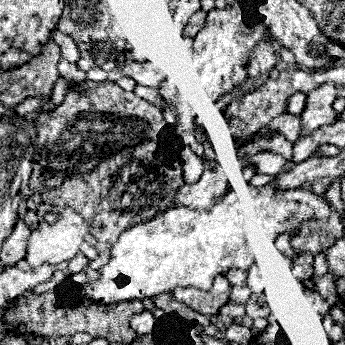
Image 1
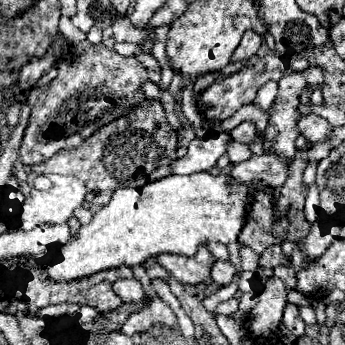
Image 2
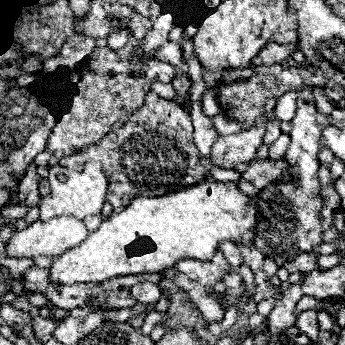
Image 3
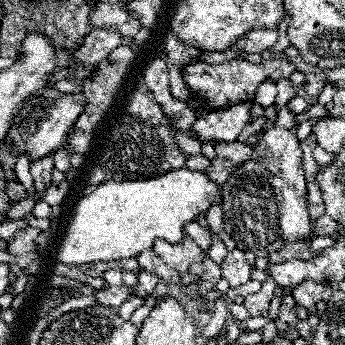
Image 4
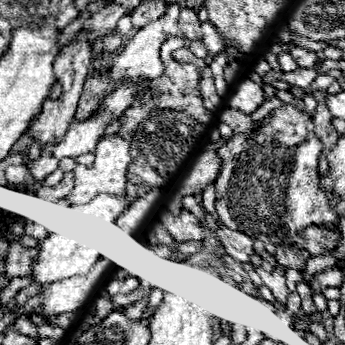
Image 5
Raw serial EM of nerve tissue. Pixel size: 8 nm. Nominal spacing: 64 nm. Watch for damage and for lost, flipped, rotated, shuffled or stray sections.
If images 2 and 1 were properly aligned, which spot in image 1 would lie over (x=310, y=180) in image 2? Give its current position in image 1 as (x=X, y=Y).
(x=342, y=184)

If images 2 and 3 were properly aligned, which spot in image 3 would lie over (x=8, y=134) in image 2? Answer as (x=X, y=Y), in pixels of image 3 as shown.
(x=35, y=128)

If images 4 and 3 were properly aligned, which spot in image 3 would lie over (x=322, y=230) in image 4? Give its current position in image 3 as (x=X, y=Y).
(x=341, y=239)

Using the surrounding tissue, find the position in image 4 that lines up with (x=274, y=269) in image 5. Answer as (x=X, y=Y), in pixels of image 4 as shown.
(x=261, y=285)

